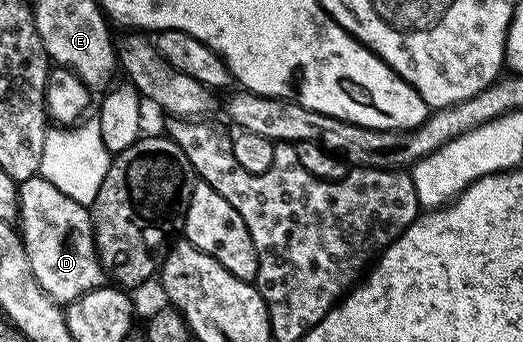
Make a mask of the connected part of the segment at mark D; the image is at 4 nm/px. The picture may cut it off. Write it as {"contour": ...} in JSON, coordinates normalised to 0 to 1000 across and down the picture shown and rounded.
{"contour":[[[76,509],[36,535],[33,673],[71,833],[105,886],[126,892],[199,836],[201,795],[182,731],[182,661],[174,652],[172,614],[140,588],[140,576],[124,576],[109,541]]]}

